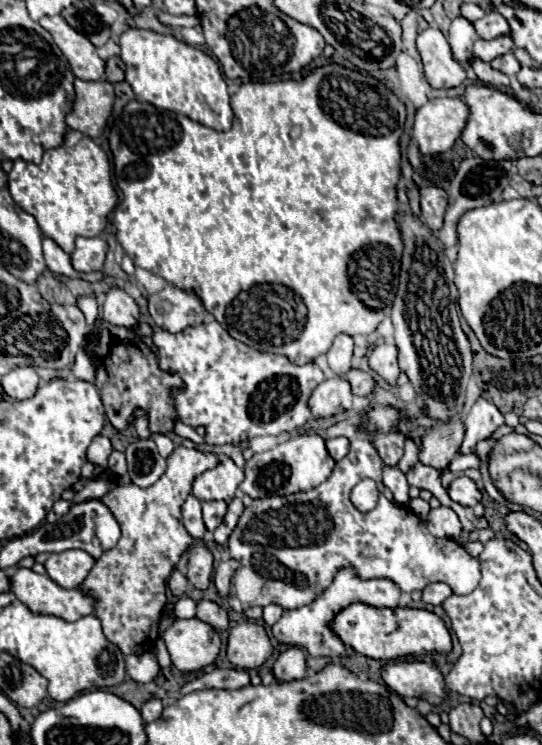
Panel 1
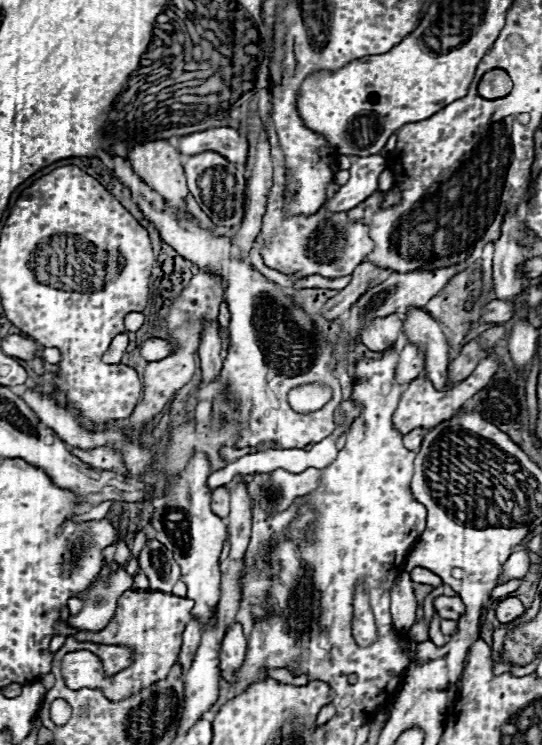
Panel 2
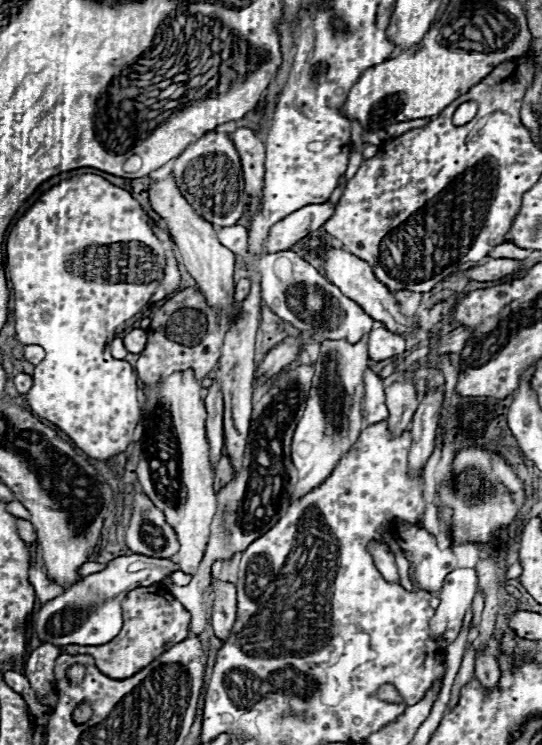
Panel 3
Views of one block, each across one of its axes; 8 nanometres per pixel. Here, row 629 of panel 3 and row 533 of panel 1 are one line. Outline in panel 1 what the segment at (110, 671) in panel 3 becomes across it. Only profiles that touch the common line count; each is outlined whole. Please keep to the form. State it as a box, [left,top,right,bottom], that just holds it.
[80,446,218,654]

